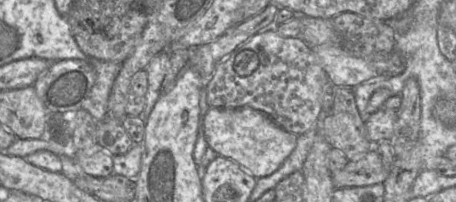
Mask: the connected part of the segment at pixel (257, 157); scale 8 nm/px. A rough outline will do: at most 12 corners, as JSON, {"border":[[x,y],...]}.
{"border":[[210,107],[210,148],[255,178],[298,137],[250,107]]}

